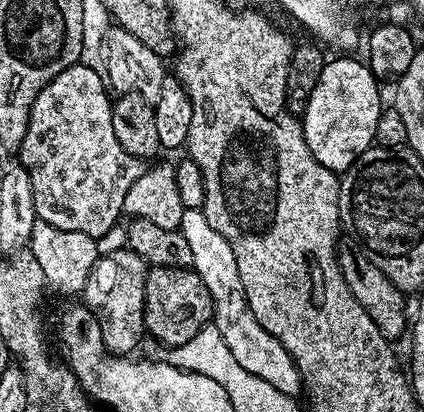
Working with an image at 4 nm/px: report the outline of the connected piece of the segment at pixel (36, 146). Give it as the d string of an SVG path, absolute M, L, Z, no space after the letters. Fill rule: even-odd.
M83 62L75 64L62 70L41 90L32 107L26 138L18 149L19 163L28 169L32 179L37 220L58 226L58 230L74 230L93 238L104 236L119 221L116 219L124 212L126 190L134 186L142 171L142 161L126 154L118 146L118 138L114 138L113 101L110 96L108 100L105 77L96 70Z

